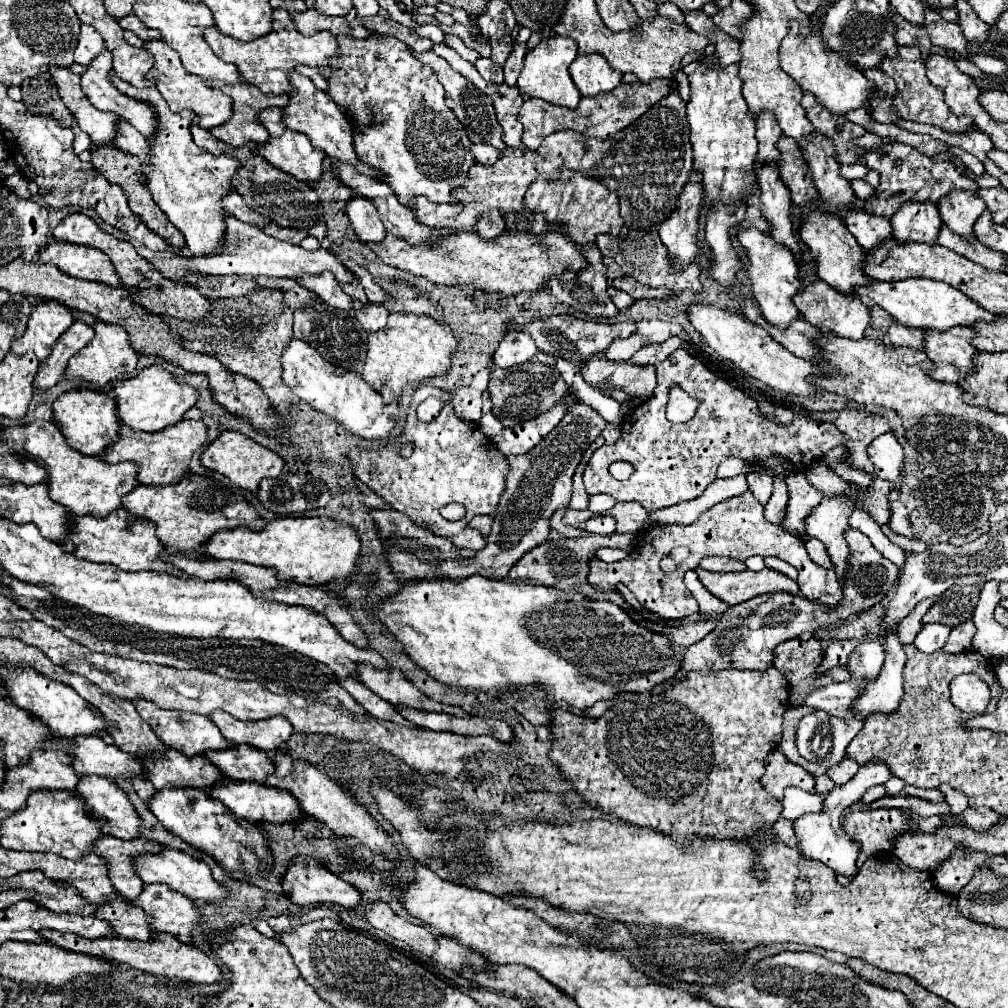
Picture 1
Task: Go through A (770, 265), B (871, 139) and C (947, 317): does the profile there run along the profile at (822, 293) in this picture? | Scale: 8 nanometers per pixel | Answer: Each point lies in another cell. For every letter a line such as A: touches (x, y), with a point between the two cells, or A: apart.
A: touches (794, 303)
B: apart
C: touches (859, 296)

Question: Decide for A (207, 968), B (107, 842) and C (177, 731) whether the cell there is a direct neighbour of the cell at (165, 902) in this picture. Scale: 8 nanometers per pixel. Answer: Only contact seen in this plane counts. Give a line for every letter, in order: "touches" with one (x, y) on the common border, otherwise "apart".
A: touches (174, 936)
B: touches (138, 892)
C: apart

